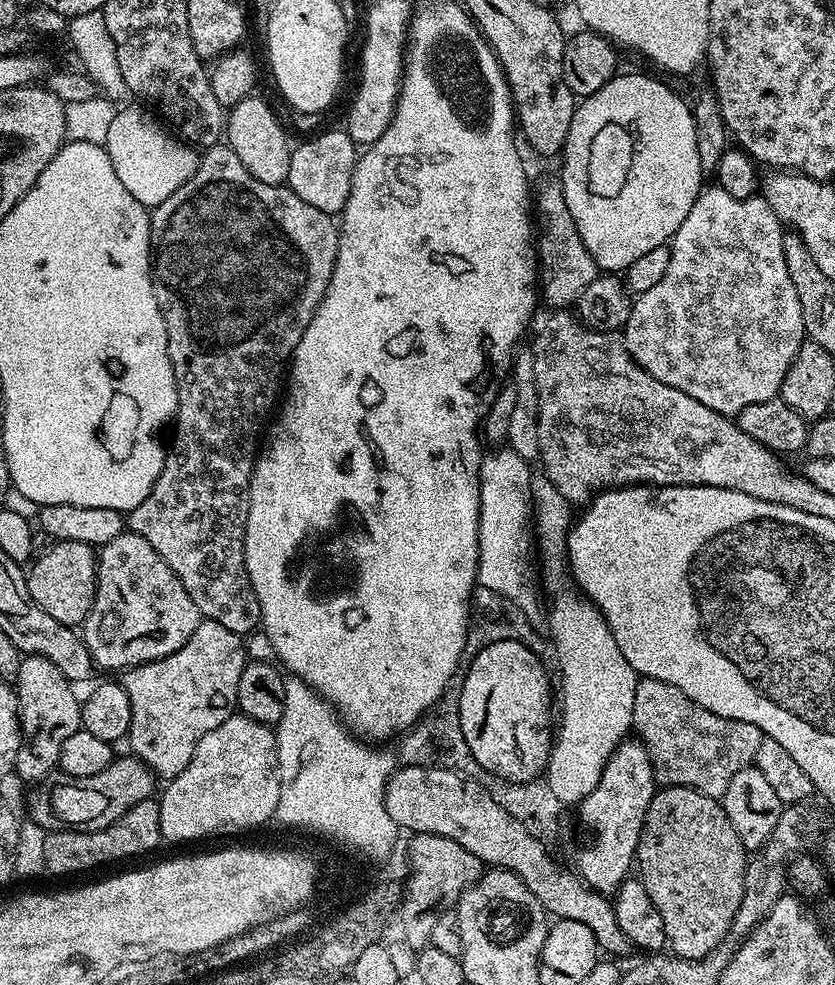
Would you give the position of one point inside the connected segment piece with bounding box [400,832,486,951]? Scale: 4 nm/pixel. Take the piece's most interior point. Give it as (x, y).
(442, 869)

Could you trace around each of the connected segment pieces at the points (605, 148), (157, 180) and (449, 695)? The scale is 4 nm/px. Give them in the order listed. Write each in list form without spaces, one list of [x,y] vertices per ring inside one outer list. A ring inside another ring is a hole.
[[[628,72],[618,74],[602,90],[594,90],[594,94],[583,97],[577,103],[576,113],[570,122],[570,134],[564,143],[562,161],[564,165],[558,169],[558,175],[562,182],[562,190],[566,198],[566,206],[570,209],[570,218],[574,218],[574,226],[578,226],[578,234],[582,238],[582,246],[590,250],[590,258],[594,258],[597,269],[608,274],[623,273],[642,254],[655,248],[665,247],[671,241],[672,235],[686,222],[686,214],[690,214],[690,206],[700,197],[702,185],[700,179],[705,179],[706,173],[698,162],[698,142],[696,141],[696,123],[692,117],[692,110],[689,101],[683,100],[674,89],[668,84],[663,84],[660,80],[655,80],[652,76],[643,76],[640,72]]]
[[[143,107],[123,108],[117,111],[103,145],[108,149],[114,174],[118,174],[122,186],[126,186],[126,190],[130,190],[130,194],[134,194],[138,202],[142,202],[145,208],[151,210],[166,202],[166,198],[170,198],[170,194],[174,194],[178,186],[182,186],[192,177],[198,156],[179,135],[169,131],[151,111]]]
[[[457,670],[450,678],[446,690],[440,695],[440,701],[429,708],[407,732],[399,737],[400,752],[398,760],[404,766],[422,766],[423,768],[445,768],[454,773],[463,774],[477,780],[479,784],[492,776],[470,754],[470,746],[466,746],[466,738],[462,734],[460,721],[460,691],[464,685],[464,672]]]

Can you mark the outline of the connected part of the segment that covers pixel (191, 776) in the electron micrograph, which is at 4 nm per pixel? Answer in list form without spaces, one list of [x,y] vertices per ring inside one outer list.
[[[234,714],[222,722],[206,738],[194,746],[194,758],[182,774],[167,781],[168,789],[158,796],[160,806],[160,834],[165,841],[180,844],[183,840],[204,840],[207,836],[232,836],[247,828],[256,828],[276,815],[280,793],[280,767],[276,761],[276,734],[267,724],[254,722],[254,718]]]

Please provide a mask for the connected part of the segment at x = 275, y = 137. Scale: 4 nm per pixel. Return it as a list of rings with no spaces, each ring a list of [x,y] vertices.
[[[253,94],[246,97],[242,102],[235,104],[227,113],[226,143],[229,148],[234,150],[234,154],[238,154],[242,166],[246,166],[246,170],[250,170],[250,174],[254,174],[254,178],[258,178],[258,182],[283,185],[290,174],[292,148],[290,147],[290,143],[288,144],[288,136],[284,133],[284,128],[280,125],[279,118],[272,113],[271,106],[266,101],[259,100],[258,96]]]

